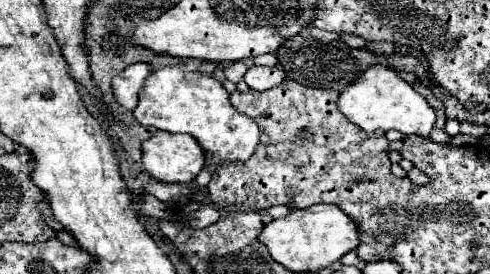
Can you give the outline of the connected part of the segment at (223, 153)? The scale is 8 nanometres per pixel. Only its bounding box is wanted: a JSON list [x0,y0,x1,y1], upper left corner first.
[133,66,259,174]

